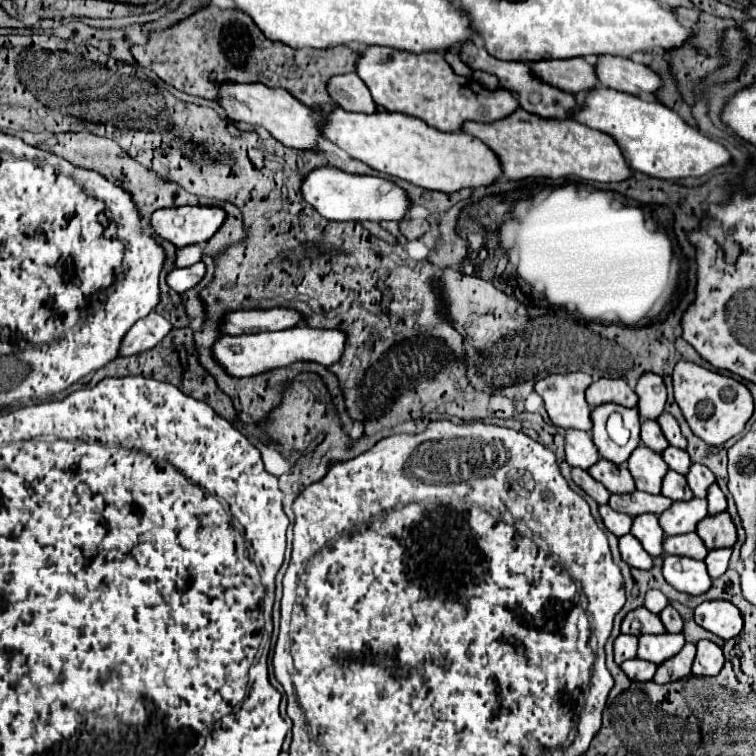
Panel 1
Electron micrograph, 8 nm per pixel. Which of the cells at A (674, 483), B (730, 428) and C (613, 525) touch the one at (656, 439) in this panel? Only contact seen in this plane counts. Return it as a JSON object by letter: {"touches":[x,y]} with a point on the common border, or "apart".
{"A":"apart","B":"apart","C":"apart"}

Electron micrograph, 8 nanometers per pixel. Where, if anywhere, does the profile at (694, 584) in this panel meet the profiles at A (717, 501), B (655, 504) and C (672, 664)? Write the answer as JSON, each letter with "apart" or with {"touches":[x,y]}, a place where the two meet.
{"A":"apart","B":"apart","C":"apart"}

